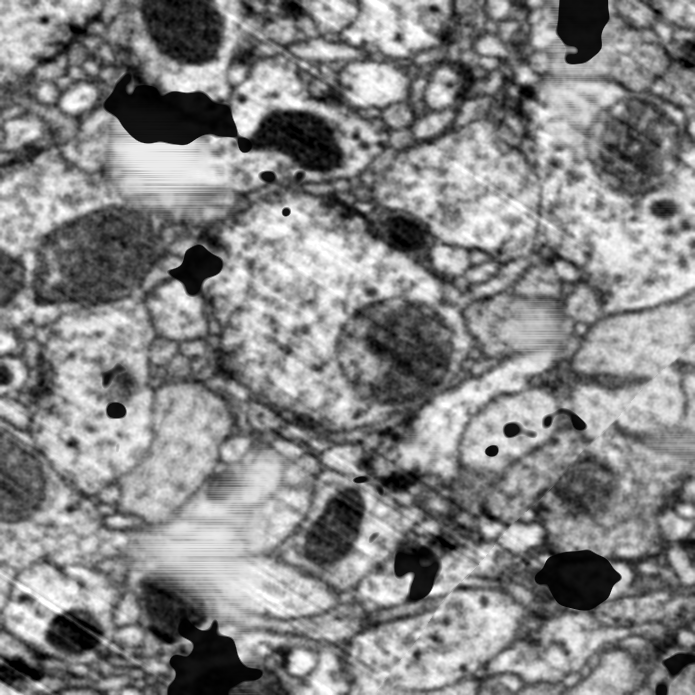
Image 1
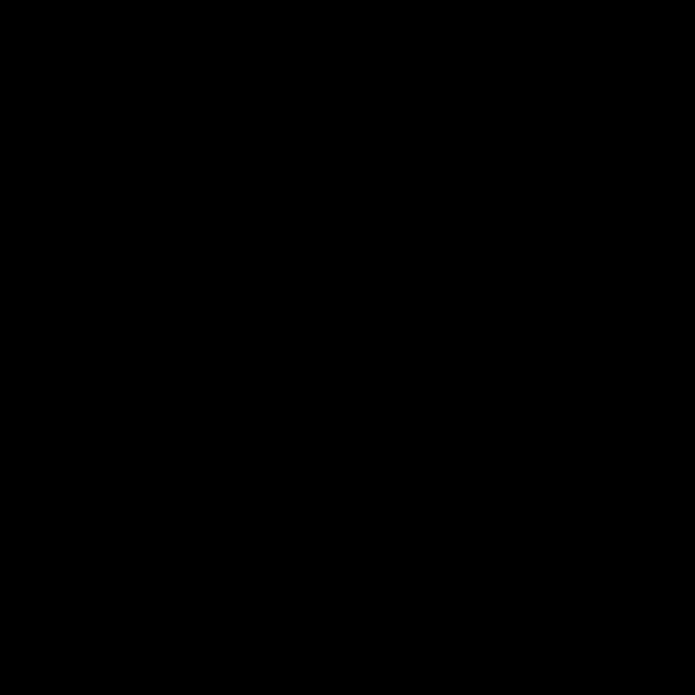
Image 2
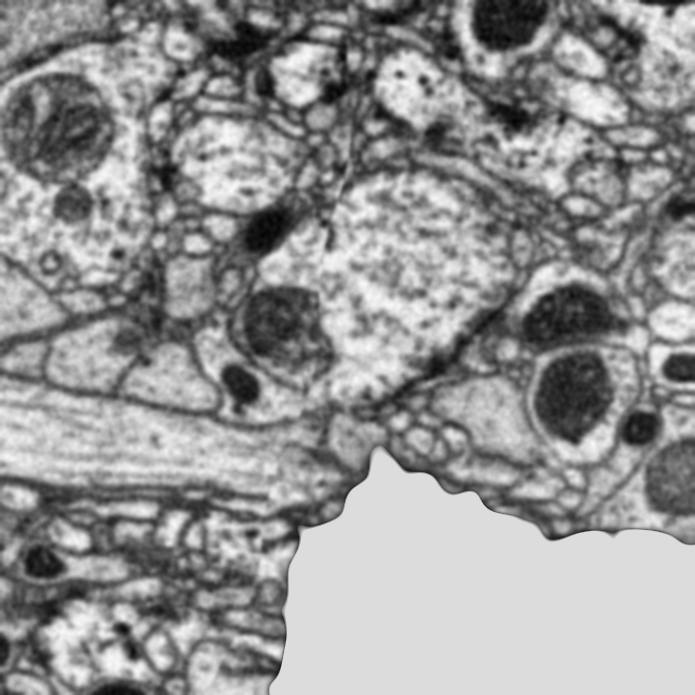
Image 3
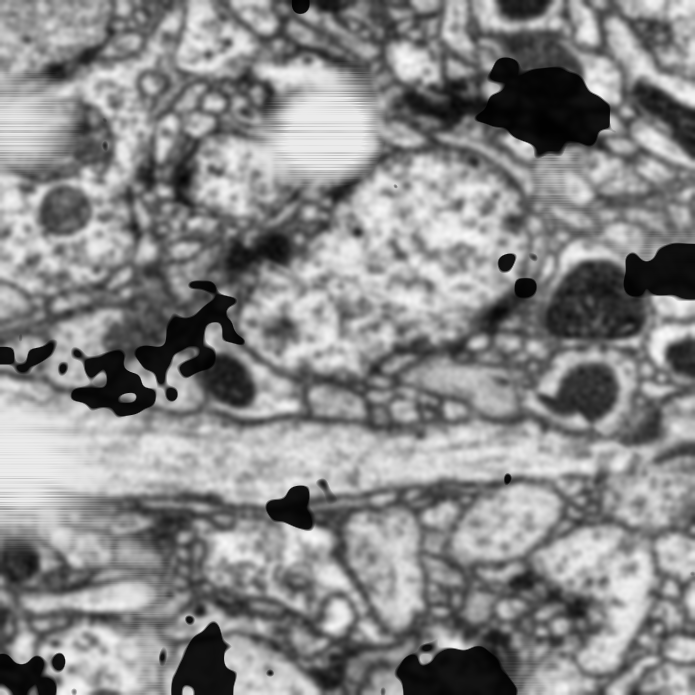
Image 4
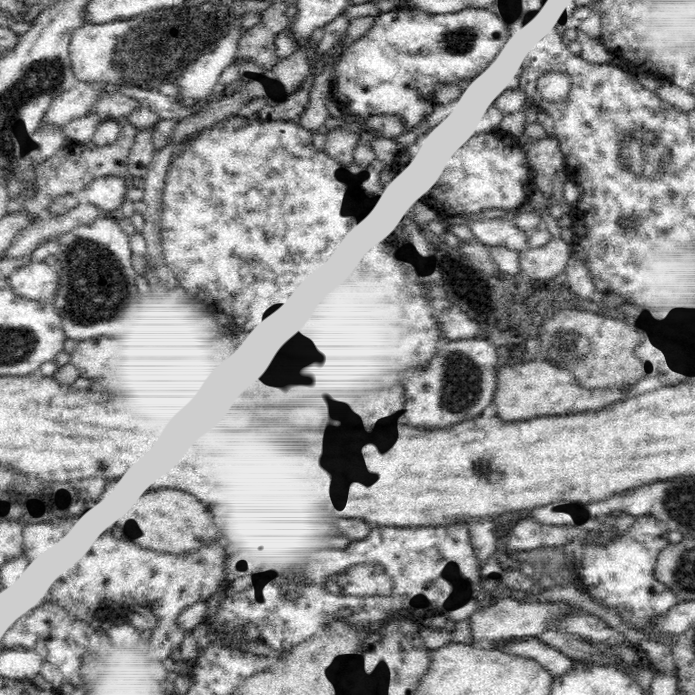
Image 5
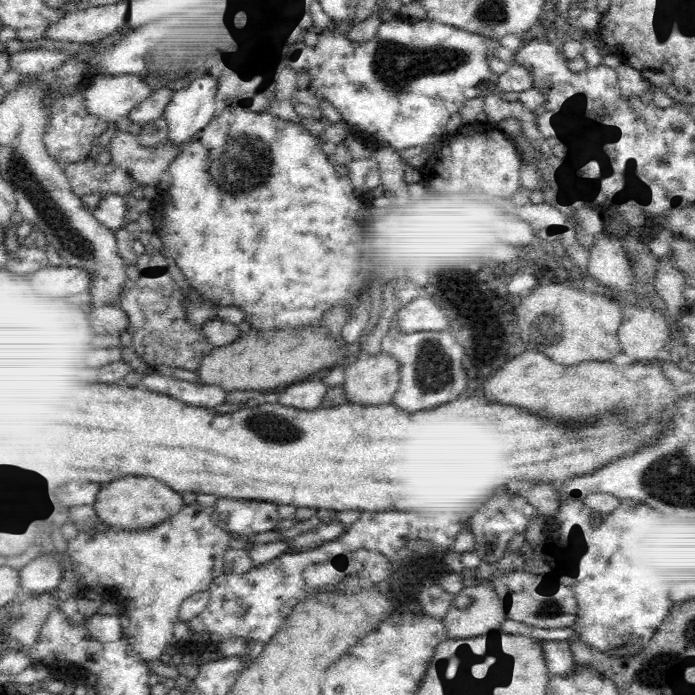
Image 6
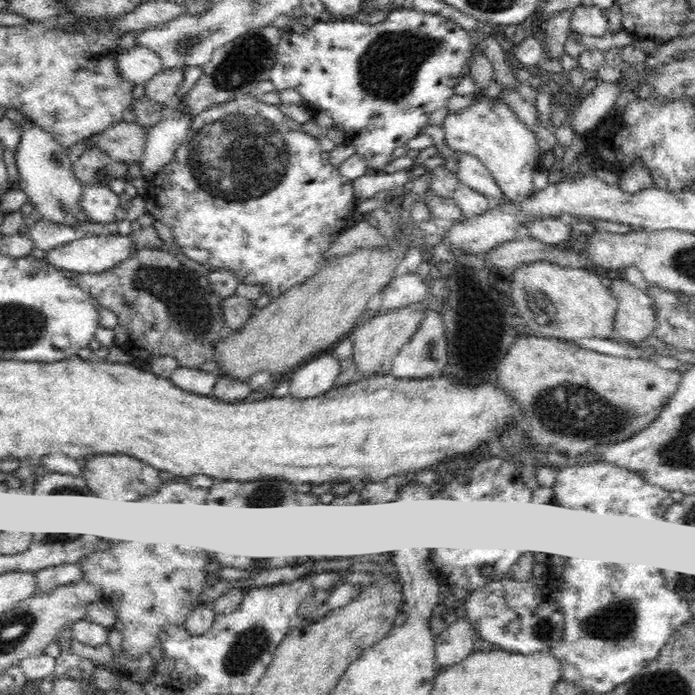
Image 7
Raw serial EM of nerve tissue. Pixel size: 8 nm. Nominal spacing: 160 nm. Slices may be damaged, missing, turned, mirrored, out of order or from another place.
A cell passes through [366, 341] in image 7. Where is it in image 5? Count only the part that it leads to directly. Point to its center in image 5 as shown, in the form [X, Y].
[378, 408]

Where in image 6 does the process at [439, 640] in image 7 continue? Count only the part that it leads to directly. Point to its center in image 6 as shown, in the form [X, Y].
[475, 611]

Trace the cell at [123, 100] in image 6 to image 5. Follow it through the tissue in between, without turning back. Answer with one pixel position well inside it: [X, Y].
[76, 104]

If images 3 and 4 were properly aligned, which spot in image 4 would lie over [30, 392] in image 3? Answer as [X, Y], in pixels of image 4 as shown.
[19, 398]

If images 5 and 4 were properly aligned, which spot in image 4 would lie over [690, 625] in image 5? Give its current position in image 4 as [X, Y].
[13, 604]

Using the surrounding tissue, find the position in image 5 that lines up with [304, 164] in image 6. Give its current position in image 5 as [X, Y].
[296, 157]

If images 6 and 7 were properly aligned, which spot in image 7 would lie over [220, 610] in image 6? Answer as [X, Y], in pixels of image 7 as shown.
[218, 649]

